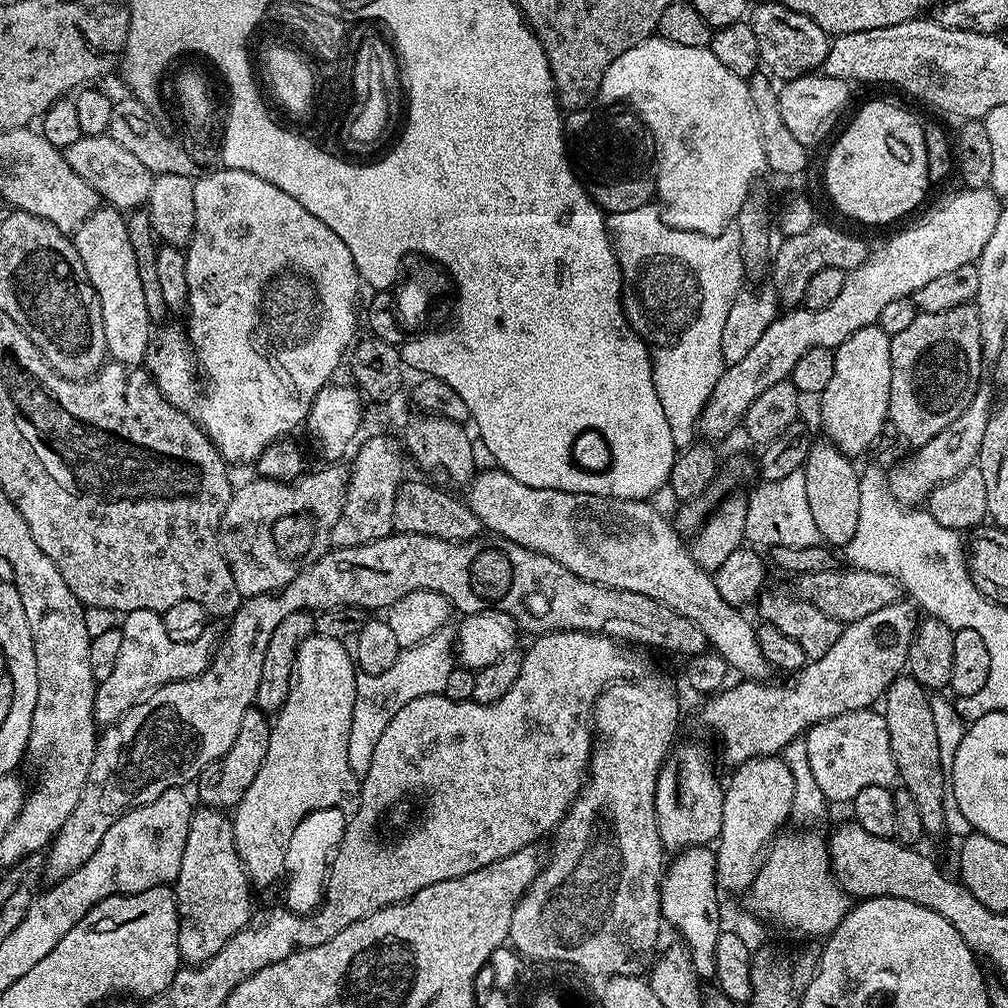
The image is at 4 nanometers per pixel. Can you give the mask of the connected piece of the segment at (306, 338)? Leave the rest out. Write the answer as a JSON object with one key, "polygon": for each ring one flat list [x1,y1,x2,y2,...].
{"polygon":[[217,167,217,172,208,172,201,175,194,183,194,230,192,241,187,244,184,257,186,258,186,286,188,287,188,340,196,351,196,360,204,367,208,380,212,383,212,393,208,400,196,396,196,372,192,369,192,356,188,348,180,340,164,340,160,345,153,347,146,357,146,367,152,373,152,381,162,390,164,397,175,408,182,410,192,417,203,428,212,445,220,451,221,456,229,465,251,465,276,440,292,434,296,427,303,425,308,419,312,402,315,396,333,378,340,359,345,359,350,345,353,343,356,332,356,291,362,288,362,281,354,266,354,258,350,258,350,250,346,250,346,242,326,226,326,222,318,222,306,206,294,202,286,190,278,190,266,178,258,178,258,174,246,170]]}

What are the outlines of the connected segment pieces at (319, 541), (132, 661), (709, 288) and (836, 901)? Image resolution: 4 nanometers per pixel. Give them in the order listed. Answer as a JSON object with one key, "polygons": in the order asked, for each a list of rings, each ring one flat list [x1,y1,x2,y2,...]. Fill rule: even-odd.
{"polygons":[[[324,468,321,472,309,471,300,477,298,482,283,480,265,480,255,478,237,487,232,493,230,502,222,514,220,523,220,549,226,562,232,568,234,582,241,597,263,596,280,591,301,570,318,562,333,547,332,531,340,517,344,505,344,495,348,492,349,469]],[[134,610,122,620,122,650,110,678,99,681,96,689,96,722,107,726,119,720,133,708,137,700,148,695,154,688,161,688,172,680,189,680,206,671,214,659,218,647,218,636,206,630,194,642,174,642,166,634,164,617,150,610]],[[647,204,638,206,638,210,626,210,626,214,611,214,607,217,608,235,612,238,612,247,616,250,618,266,620,267,620,304,624,307,624,316,628,324,648,345,648,354,652,357,652,377,654,390,658,390,658,402,662,402,662,410,666,410,666,422,670,422,670,434,674,438,677,449,683,450,698,436,700,412,706,406,718,378,726,367,722,358,722,329,726,322,726,314,730,314,730,306,734,306,734,298,741,292,740,284,746,279,744,263,740,254,740,235,735,230,725,230,717,236,698,234,690,230,678,230,665,222,659,207]],[[800,830,800,833,785,831,771,841,746,896,748,908,754,915,773,920,776,924,785,924,788,928,797,928,808,936,827,938,842,918,846,918,850,897,832,875,827,839,810,831,814,830]]]}

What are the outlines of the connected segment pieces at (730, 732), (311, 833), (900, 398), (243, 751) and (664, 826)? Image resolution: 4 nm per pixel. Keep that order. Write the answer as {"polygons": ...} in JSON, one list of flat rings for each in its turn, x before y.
{"polygons":[[[897,599,895,604,858,618,858,622,843,625,838,642,822,658,809,660,799,672,785,679,785,684,744,678,741,684,733,683,705,699,708,701,700,718,720,739,725,762,735,766,761,755,783,753,788,743,803,737,812,725,847,712,871,709,875,705,872,703,877,703,905,671,908,647,918,623,915,611,907,599]],[[323,808,312,811,294,828,286,850,284,883,286,882,285,907,297,915,314,912,323,903,327,881,327,868,336,848,345,836,347,813,341,808]],[[959,304,941,312,920,312,907,330,892,337,890,346,890,402,888,419,897,426,900,438,908,439,912,446,930,442,934,434,946,430,974,398,980,388,980,368,985,367,978,314,972,304]],[[253,706,242,714,242,727,238,730,238,738,234,738,234,746,222,754,210,766,201,770,194,781,194,789,200,795,199,803,205,808,219,808,221,810,235,809,236,805,250,790,250,782,258,778,258,770,262,770,262,762,266,762,266,750,270,750,270,734,273,721,259,708]],[[696,744,673,747,660,767,654,798,656,821,665,853,675,854,686,848,711,845,722,830,723,801,722,780,716,777,711,758]]]}

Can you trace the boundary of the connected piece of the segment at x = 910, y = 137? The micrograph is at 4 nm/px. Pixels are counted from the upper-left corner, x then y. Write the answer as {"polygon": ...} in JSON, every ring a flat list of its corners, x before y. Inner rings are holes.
{"polygon":[[872,100,842,128,824,160,824,188,833,206,860,224,888,224,914,211,930,191,922,120,888,100]]}

